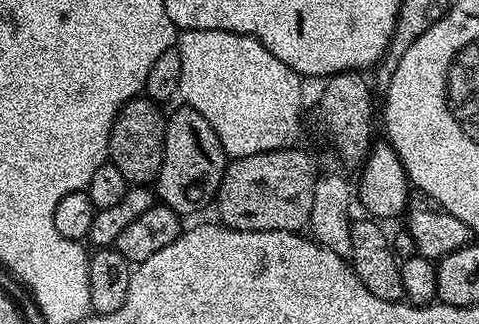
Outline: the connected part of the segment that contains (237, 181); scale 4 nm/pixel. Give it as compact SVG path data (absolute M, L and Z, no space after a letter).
M295 149L261 152L257 156L245 156L228 161L227 171L223 173L219 193L215 195L213 203L214 209L219 209L218 221L224 226L232 226L234 230L252 230L253 232L302 231L311 221L313 188L315 187L317 169L315 170L314 160L305 151Z

